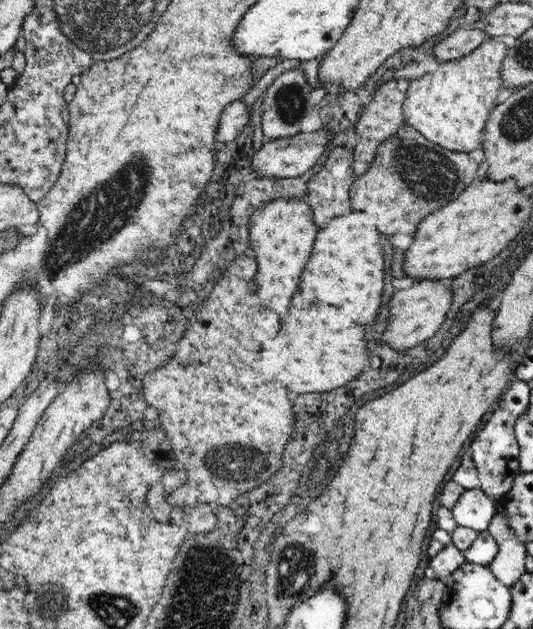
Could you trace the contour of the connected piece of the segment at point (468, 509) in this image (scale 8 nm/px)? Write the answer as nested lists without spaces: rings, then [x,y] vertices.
[[[481,488],[466,489],[452,509],[458,526],[469,527],[474,531],[486,531],[494,517],[496,505]]]

